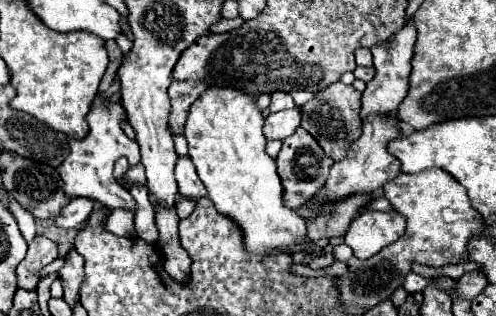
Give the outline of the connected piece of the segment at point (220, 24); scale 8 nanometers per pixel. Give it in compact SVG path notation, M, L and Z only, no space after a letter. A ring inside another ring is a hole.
M235 17L235 19L219 19L209 31L211 33L227 33L227 31L233 31L237 27L241 27L245 21L241 17Z

